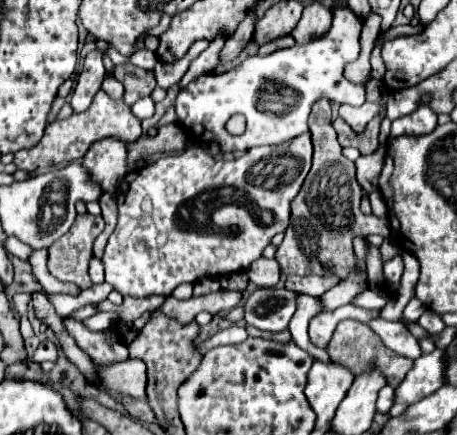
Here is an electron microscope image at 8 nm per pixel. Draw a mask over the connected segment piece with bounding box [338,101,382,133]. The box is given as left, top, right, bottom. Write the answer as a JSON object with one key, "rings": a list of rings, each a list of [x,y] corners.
{"rings":[[[366,101],[362,107],[350,107],[350,105],[344,105],[338,109],[338,115],[356,131],[356,133],[362,133],[368,125],[368,121],[371,121],[382,113],[382,105],[380,103],[371,103]]]}

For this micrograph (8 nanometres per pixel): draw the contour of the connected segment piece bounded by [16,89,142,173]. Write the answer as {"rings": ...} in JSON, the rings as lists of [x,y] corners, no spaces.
{"rings":[[[102,89],[96,93],[92,105],[78,115],[72,115],[68,119],[62,121],[54,121],[46,127],[46,133],[42,137],[42,141],[34,147],[34,149],[22,149],[16,153],[16,167],[26,171],[26,173],[42,173],[42,169],[50,169],[56,167],[60,163],[66,161],[74,161],[74,159],[82,159],[86,149],[104,137],[118,137],[126,143],[136,141],[142,135],[142,127],[140,127],[140,119],[132,115],[130,105],[126,105],[122,99],[114,101],[110,99]]]}

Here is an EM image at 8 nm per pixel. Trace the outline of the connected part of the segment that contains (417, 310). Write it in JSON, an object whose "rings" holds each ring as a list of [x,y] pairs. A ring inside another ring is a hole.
{"rings":[[[416,299],[416,301],[408,301],[408,305],[406,305],[406,309],[404,309],[404,321],[410,321],[410,323],[416,323],[418,321],[418,317],[422,315],[426,311],[426,307]]]}

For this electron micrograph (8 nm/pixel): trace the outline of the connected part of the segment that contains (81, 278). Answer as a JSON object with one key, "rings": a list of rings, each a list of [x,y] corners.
{"rings":[[[78,215],[66,235],[62,235],[48,253],[48,271],[64,283],[74,283],[80,289],[92,287],[88,263],[92,259],[92,243],[102,233],[104,219],[94,215]]]}

